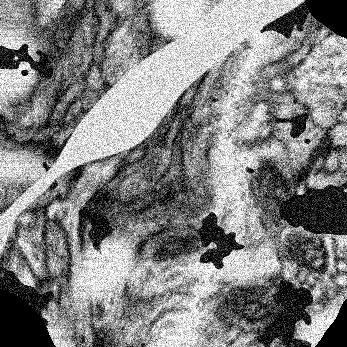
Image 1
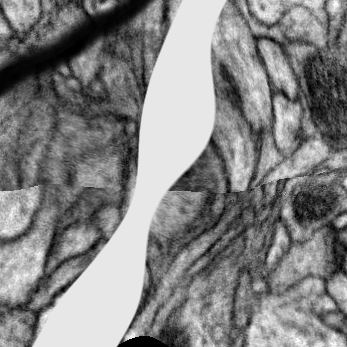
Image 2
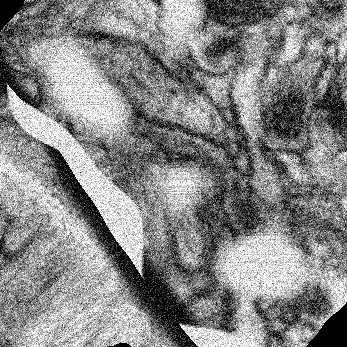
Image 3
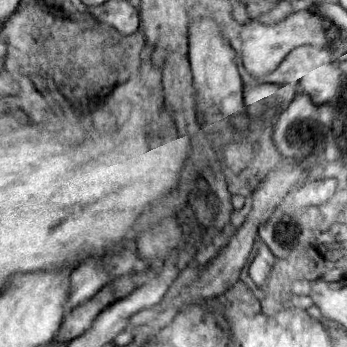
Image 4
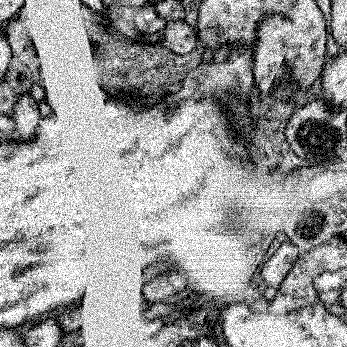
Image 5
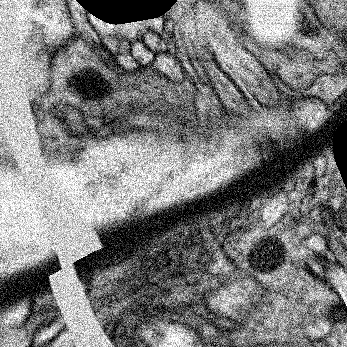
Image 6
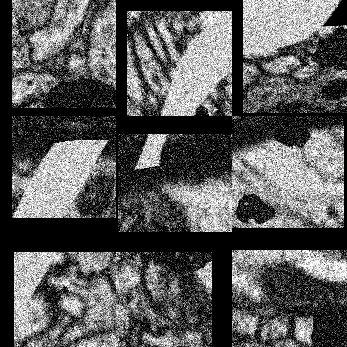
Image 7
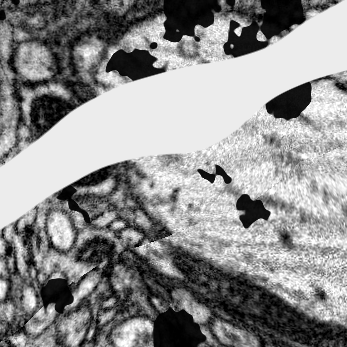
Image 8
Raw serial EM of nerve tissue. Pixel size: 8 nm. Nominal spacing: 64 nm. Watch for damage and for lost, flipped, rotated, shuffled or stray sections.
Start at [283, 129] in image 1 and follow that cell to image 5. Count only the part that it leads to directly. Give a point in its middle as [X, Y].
[296, 291]

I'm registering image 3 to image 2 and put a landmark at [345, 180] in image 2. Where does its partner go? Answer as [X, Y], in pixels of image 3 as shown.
[288, 56]

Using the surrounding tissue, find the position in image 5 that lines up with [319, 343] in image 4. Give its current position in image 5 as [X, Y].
[338, 341]

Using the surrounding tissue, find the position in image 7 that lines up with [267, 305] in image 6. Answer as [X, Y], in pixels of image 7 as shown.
[113, 284]

